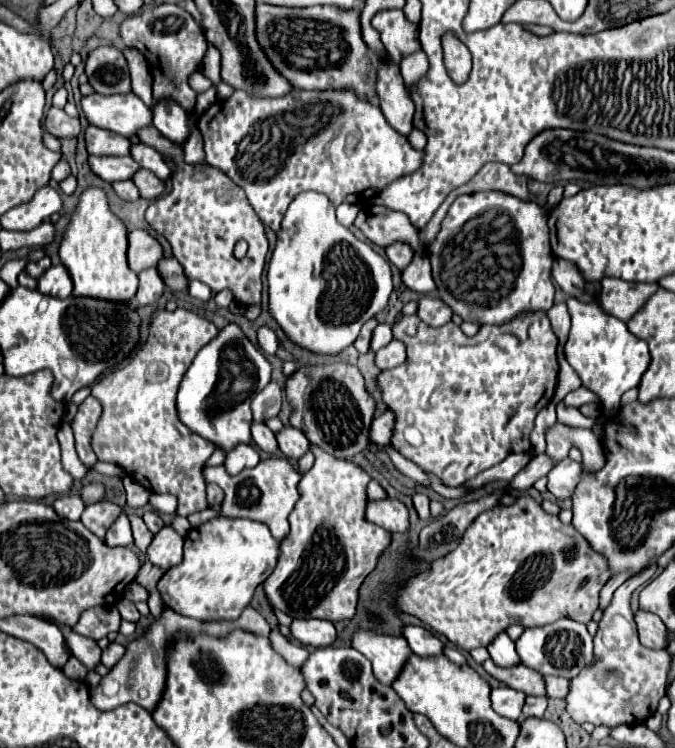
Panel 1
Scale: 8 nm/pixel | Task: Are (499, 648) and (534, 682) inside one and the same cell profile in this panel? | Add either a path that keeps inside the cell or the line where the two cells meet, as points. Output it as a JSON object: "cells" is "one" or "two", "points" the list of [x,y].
{"cells":"two","points":[[489,658],[492,658],[492,661],[498,667],[503,668],[515,667],[516,665],[519,665],[521,662]]}

